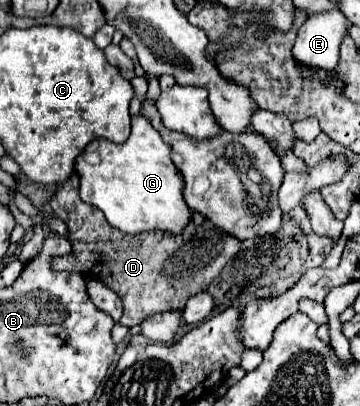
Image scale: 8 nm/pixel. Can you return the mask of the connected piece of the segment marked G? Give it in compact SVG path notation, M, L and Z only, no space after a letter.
M133 116L131 118L131 136L123 144L113 144L105 138L97 138L89 142L89 146L75 158L75 172L79 174L81 180L81 200L99 208L107 222L121 232L127 234L139 234L147 230L167 230L171 234L179 234L185 224L191 218L189 206L183 200L183 176L181 172L173 166L169 158L171 148L161 140L159 132L151 126L151 122L145 116Z

